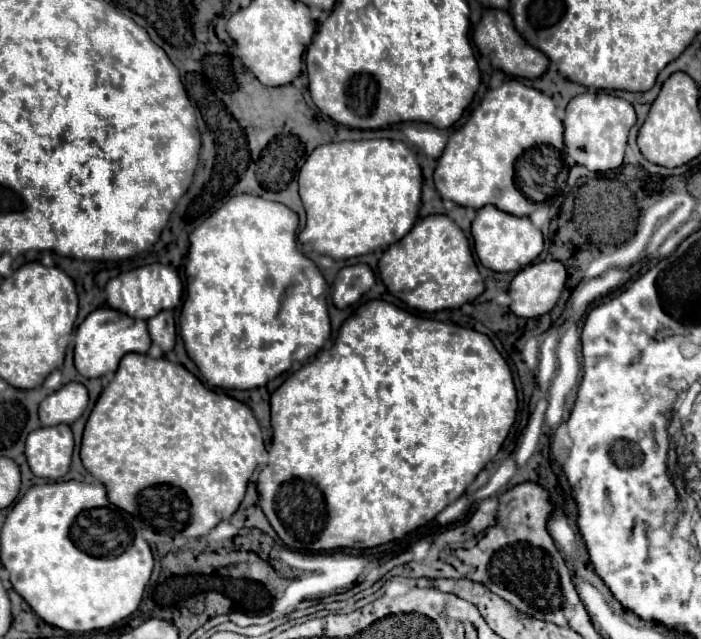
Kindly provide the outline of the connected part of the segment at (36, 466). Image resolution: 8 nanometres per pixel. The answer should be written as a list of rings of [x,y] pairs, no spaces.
[[[70,425],[40,427],[26,439],[26,459],[36,477],[60,479],[68,473],[74,451]]]

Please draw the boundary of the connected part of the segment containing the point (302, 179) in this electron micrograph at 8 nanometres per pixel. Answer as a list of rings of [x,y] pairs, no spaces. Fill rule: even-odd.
[[[366,139],[340,141],[316,147],[298,175],[300,199],[304,203],[308,221],[298,235],[300,243],[310,243],[314,251],[332,259],[350,259],[372,253],[378,247],[388,247],[400,241],[416,223],[422,193],[422,171],[416,153],[402,141]]]

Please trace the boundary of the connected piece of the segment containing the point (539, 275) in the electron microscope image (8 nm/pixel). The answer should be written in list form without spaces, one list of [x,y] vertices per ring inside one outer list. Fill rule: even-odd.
[[[538,261],[524,267],[510,283],[512,313],[524,319],[552,311],[566,283],[566,269],[560,261]]]

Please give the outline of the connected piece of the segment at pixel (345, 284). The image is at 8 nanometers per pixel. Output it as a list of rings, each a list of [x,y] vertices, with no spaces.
[[[366,263],[344,267],[336,275],[332,301],[338,309],[354,305],[372,285],[374,285],[374,273]]]

